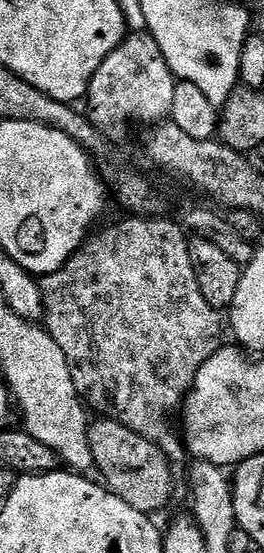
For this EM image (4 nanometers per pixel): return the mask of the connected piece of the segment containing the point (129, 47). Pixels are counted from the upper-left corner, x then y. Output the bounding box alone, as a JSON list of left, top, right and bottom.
[88,31,176,131]

